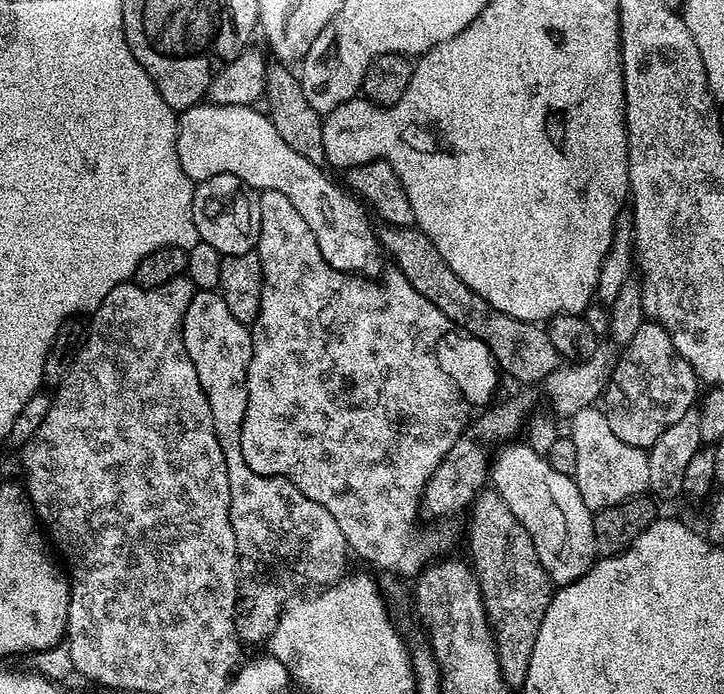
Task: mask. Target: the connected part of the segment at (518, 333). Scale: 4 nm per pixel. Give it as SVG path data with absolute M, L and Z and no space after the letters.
M381 223L378 228L378 239L381 249L387 255L388 252L392 255L392 260L396 263L393 265L408 279L410 286L414 286L414 290L418 290L418 294L422 294L422 298L430 298L430 302L434 302L434 306L438 306L438 310L442 310L442 314L446 314L446 318L450 318L459 328L466 329L474 338L486 342L490 354L496 359L497 369L507 379L509 376L510 379L517 380L520 384L539 385L554 369L561 367L562 358L558 354L558 350L554 350L547 331L539 323L510 318L510 314L502 314L498 310L494 310L494 306L490 306L490 302L486 302L486 298L474 294L474 290L470 290L466 286L466 282L462 282L462 278L458 278L458 274L454 274L454 270L450 270L450 266L446 266L442 254L438 254L438 250L434 250L434 242L430 242L430 238L426 238L426 234L419 228L415 226L399 228L393 224Z

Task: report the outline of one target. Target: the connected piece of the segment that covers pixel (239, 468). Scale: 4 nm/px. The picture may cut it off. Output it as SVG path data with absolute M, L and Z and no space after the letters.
M198 290L193 294L190 306L184 315L183 334L186 354L190 358L190 362L194 362L194 370L198 370L198 382L202 382L202 390L210 402L210 414L214 414L214 430L218 434L218 446L222 446L222 454L226 458L226 474L230 474L230 526L234 526L234 542L236 543L236 557L238 558L236 589L240 592L240 598L236 606L236 633L239 634L241 641L245 645L258 643L261 645L264 641L267 641L273 630L276 629L278 618L284 613L285 608L288 607L293 598L299 597L305 590L323 590L331 586L331 584L336 584L344 579L346 575L344 567L347 566L348 560L350 561L350 549L342 530L338 527L338 522L334 522L334 514L330 514L330 510L326 510L326 506L318 506L318 502L306 498L306 494L302 494L302 490L298 490L298 486L294 486L286 478L263 476L254 470L250 470L250 466L246 466L246 458L242 458L240 435L242 434L242 422L246 410L246 398L248 397L246 394L246 378L248 377L248 367L252 357L252 333L249 325L238 322L238 318L234 318L234 314L230 314L223 295L219 291Z

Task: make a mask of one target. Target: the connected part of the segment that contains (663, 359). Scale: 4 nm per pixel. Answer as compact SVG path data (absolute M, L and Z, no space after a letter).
M646 322L638 326L638 334L634 334L634 338L630 338L627 344L619 349L616 368L612 371L612 377L608 380L608 387L605 388L602 397L602 411L615 436L622 438L622 442L630 446L647 450L654 442L658 442L658 438L665 430L674 426L674 422L678 422L678 418L682 418L682 414L693 411L698 400L696 387L698 381L694 370L690 362L686 362L682 354L674 350L674 342L670 342L670 334L666 334L661 324Z

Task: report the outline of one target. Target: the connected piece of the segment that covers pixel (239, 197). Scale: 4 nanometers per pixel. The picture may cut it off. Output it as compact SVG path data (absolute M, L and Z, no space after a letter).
M215 175L214 178L199 181L194 194L192 209L201 243L214 247L223 257L255 249L260 236L260 214L255 197L246 184L236 175Z

